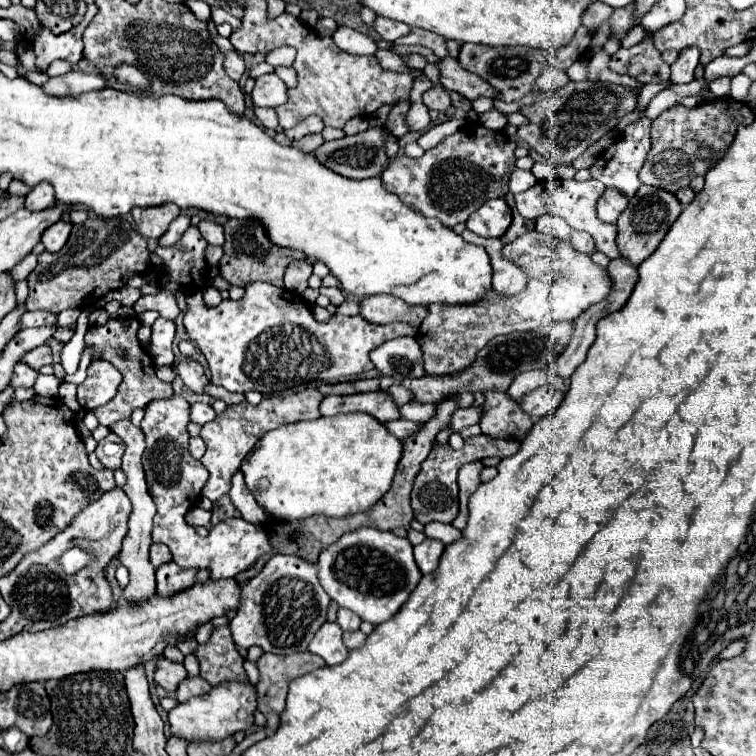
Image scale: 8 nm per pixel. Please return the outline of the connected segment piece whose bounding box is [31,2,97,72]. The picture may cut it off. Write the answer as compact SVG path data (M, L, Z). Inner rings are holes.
M91 2L87 6L85 18L73 30L69 30L65 34L51 34L51 30L41 26L41 30L31 38L31 48L35 52L37 70L45 72L49 68L49 64L57 58L77 64L81 60L81 52L83 52L81 34L85 30L85 26L93 20L95 14L97 14L97 6Z

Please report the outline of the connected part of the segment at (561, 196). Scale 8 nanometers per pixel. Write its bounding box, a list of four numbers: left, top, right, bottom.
[515,180,619,258]

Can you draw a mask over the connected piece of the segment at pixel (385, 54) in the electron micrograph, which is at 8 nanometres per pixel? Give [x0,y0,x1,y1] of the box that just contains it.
[375,49,409,72]

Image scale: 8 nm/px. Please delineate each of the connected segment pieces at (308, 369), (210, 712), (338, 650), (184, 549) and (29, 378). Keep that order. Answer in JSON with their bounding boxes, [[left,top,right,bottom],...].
[[185,282,417,396],[169,682,257,742],[309,622,349,666],[141,396,273,578],[11,362,39,388]]

